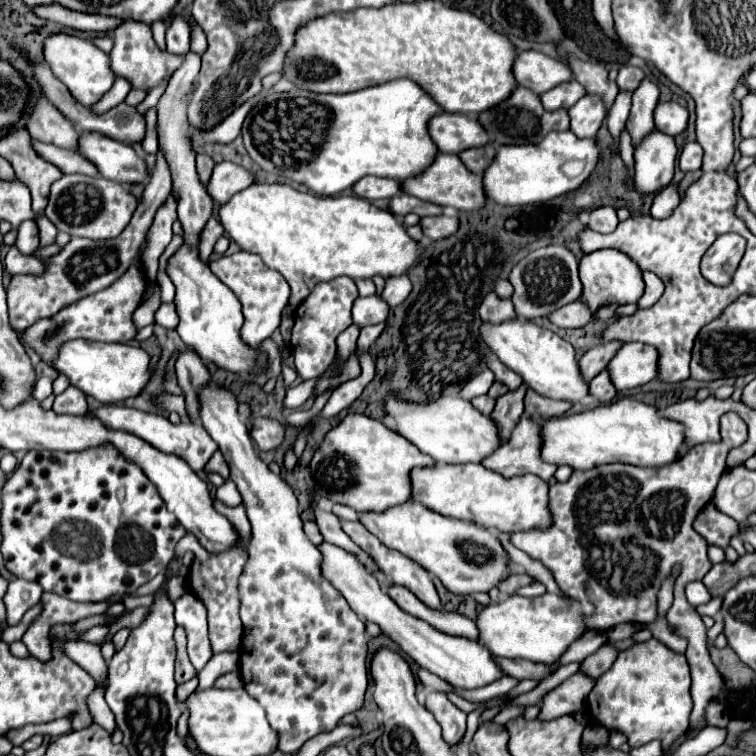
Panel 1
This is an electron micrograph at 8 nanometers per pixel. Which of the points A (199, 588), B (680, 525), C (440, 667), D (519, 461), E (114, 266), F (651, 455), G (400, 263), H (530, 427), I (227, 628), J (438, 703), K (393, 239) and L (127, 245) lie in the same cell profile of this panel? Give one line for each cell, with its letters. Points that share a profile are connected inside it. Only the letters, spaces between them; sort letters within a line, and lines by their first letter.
A I
B
C
D H
E L
F
G K
J

